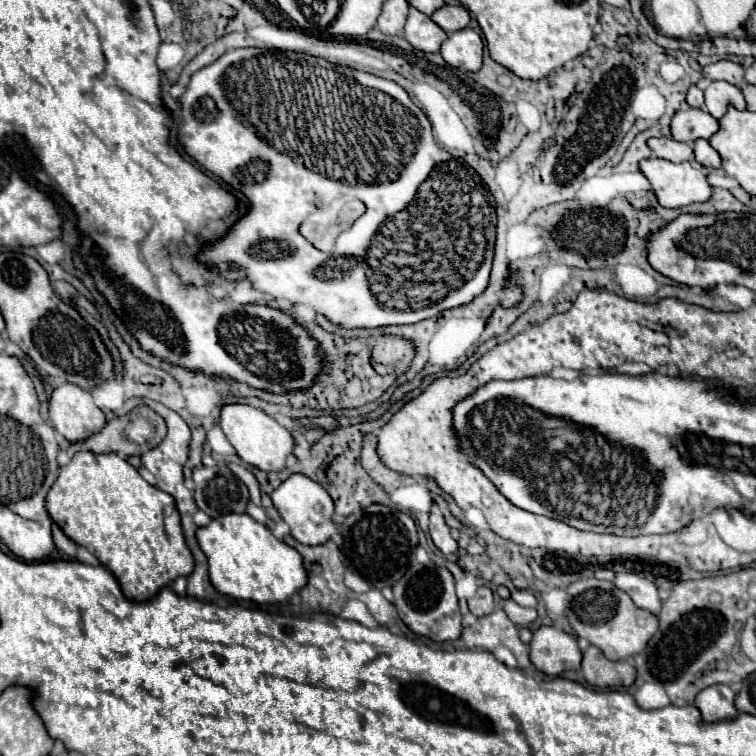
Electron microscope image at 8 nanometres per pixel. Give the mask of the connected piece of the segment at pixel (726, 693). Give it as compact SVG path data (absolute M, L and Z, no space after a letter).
M713 684L703 688L697 698L695 706L699 708L705 722L721 722L737 718L735 708L735 692L727 684Z

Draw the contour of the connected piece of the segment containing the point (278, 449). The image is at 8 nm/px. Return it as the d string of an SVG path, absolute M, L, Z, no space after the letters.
M225 404L221 406L219 426L243 462L257 466L259 470L265 470L265 472L269 470L277 472L285 468L285 460L293 448L293 436L287 428L283 428L277 420L273 420L265 412L247 404Z

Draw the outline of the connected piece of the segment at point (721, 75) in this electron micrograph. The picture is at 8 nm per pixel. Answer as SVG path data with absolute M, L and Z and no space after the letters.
M719 60L715 64L709 64L703 68L703 76L707 80L725 80L733 86L741 86L743 84L743 74L745 74L745 68L741 64L735 64L735 62L729 62L729 60Z

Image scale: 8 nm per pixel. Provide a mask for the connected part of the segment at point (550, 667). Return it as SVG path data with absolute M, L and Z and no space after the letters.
M541 626L533 632L529 658L537 670L557 676L563 670L575 670L581 664L577 640L555 626Z

